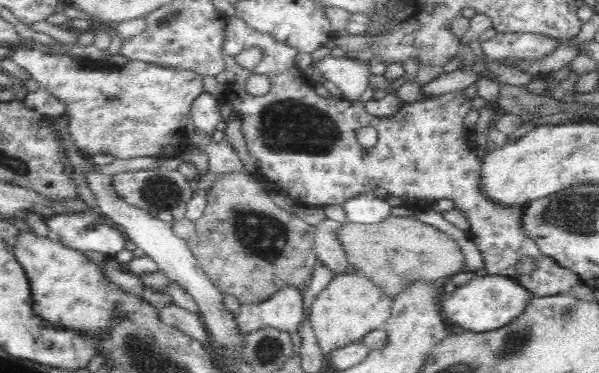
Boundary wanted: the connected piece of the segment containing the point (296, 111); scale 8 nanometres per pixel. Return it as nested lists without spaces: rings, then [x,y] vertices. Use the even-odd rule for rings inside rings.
[[[239,16],[227,17],[227,25],[226,25],[226,38],[223,44],[222,54],[224,55],[224,63],[226,64],[226,69],[233,71],[235,75],[237,75],[235,85],[233,85],[233,93],[237,96],[237,99],[241,101],[237,112],[240,115],[244,142],[247,146],[247,151],[249,151],[249,156],[251,156],[251,160],[253,160],[254,167],[257,167],[257,171],[259,173],[263,173],[265,175],[265,179],[269,181],[269,183],[273,183],[275,187],[279,187],[279,191],[281,194],[287,195],[298,203],[301,208],[304,208],[309,205],[316,205],[320,208],[324,208],[332,205],[343,205],[346,201],[361,195],[362,193],[373,192],[378,187],[382,187],[387,191],[388,196],[390,197],[400,197],[403,201],[405,199],[413,199],[423,201],[433,201],[436,202],[438,199],[451,199],[453,203],[455,203],[454,207],[457,209],[461,209],[463,213],[465,213],[467,219],[469,219],[469,223],[471,223],[470,229],[468,231],[469,236],[471,237],[472,242],[477,246],[477,249],[483,255],[486,265],[486,270],[489,273],[492,273],[493,276],[507,276],[511,278],[511,280],[515,280],[515,282],[519,282],[519,285],[523,286],[527,292],[529,292],[529,297],[547,297],[554,296],[555,294],[567,294],[571,289],[580,286],[582,283],[581,279],[576,273],[573,273],[570,269],[565,269],[563,266],[560,266],[555,260],[552,258],[548,258],[546,255],[541,254],[539,251],[538,245],[527,235],[527,232],[524,231],[524,225],[522,222],[523,217],[523,206],[521,205],[501,205],[496,203],[494,199],[487,197],[480,188],[480,181],[482,178],[482,156],[476,149],[469,147],[468,143],[468,132],[464,129],[464,119],[468,114],[468,111],[471,109],[471,102],[465,98],[463,92],[455,92],[448,93],[445,95],[441,95],[439,97],[436,96],[425,96],[415,102],[404,102],[399,111],[396,114],[393,114],[391,117],[378,118],[372,116],[364,106],[364,103],[357,101],[349,101],[345,99],[336,99],[336,98],[322,98],[320,97],[313,88],[309,88],[305,86],[303,83],[303,75],[301,75],[302,71],[295,65],[295,55],[298,51],[275,39],[270,33],[261,33],[256,29],[253,29],[250,25],[247,25],[243,19]],[[247,47],[260,47],[264,51],[263,59],[259,65],[256,65],[253,69],[243,69],[237,62],[236,57],[243,51],[243,49],[247,49]],[[252,75],[263,75],[269,78],[270,81],[270,90],[269,93],[266,93],[262,96],[254,96],[251,95],[246,90],[246,81]],[[361,127],[375,127],[375,130],[379,133],[379,139],[377,145],[368,150],[363,150],[359,142],[357,142],[357,131],[361,129]],[[534,256],[536,259],[536,263],[538,263],[538,268],[532,274],[521,274],[515,270],[515,263],[521,259],[521,257],[529,257]]]

